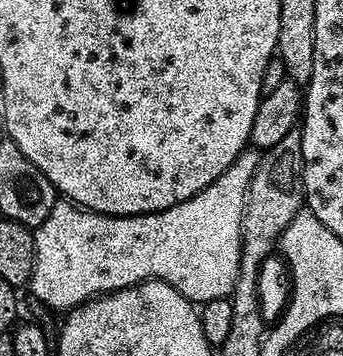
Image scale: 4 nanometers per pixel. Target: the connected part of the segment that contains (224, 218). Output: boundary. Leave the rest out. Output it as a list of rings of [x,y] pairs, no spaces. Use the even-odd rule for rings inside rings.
[[[251,146],[245,148],[225,172],[218,174],[218,178],[214,178],[214,182],[206,186],[206,190],[161,212],[141,216],[107,216],[101,212],[89,212],[71,202],[56,203],[46,222],[42,222],[34,232],[36,261],[30,289],[46,307],[57,308],[60,314],[67,313],[88,300],[95,300],[97,296],[141,284],[144,280],[166,282],[193,302],[231,297],[240,269],[244,207],[260,158],[261,153],[257,149]]]

